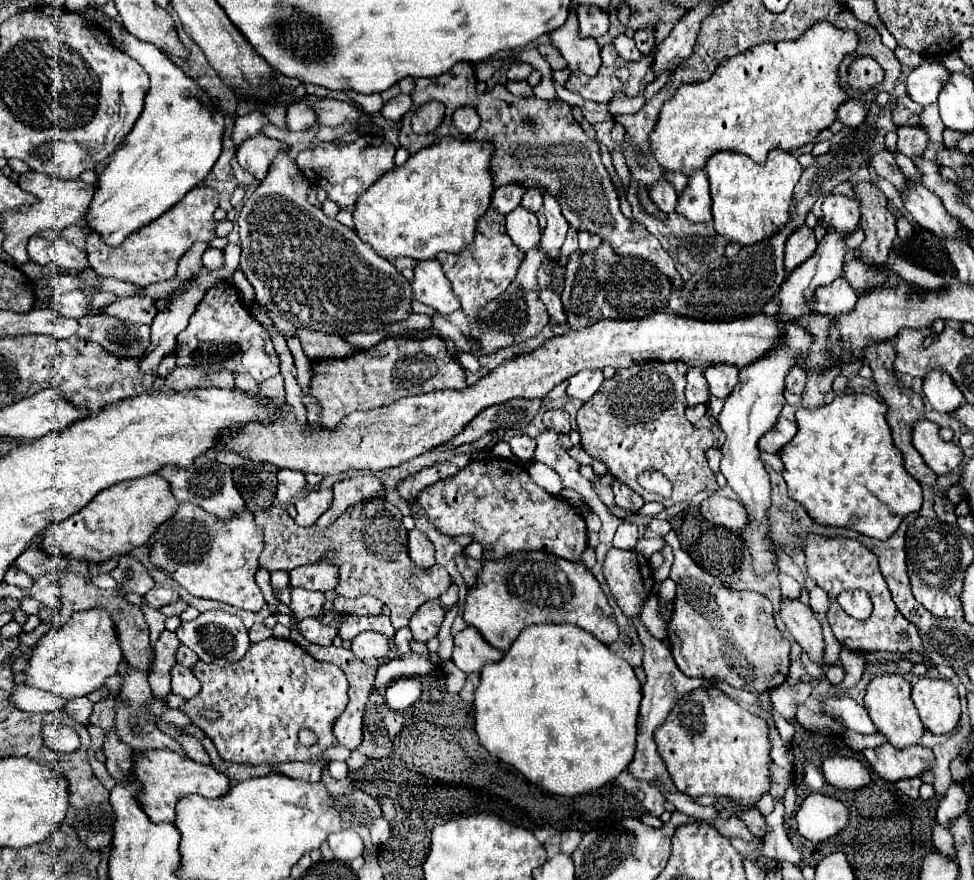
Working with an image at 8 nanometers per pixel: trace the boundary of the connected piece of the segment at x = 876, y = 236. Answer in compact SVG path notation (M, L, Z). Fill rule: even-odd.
M857 182L853 186L855 192L855 200L861 204L861 222L859 228L863 228L865 232L865 240L861 242L861 260L867 264L885 264L891 244L897 238L897 228L895 228L895 216L893 212L889 212L887 208L887 196L871 182Z

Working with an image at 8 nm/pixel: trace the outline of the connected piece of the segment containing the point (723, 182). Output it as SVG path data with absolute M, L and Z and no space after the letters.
M721 150L709 158L705 172L711 184L713 222L717 234L725 236L731 242L753 244L765 236L775 234L789 222L793 186L799 182L803 168L793 154L781 150L769 152L765 164L755 164L743 154Z

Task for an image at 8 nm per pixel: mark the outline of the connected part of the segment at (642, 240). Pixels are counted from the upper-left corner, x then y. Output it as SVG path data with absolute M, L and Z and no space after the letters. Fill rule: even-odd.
M455 64L449 72L439 74L435 78L417 78L415 88L411 92L413 108L403 116L401 130L399 130L399 144L409 154L419 152L423 146L435 144L435 140L443 136L457 136L457 128L451 122L451 116L457 108L471 106L477 110L481 118L479 130L471 136L475 140L485 140L493 144L493 160L489 172L493 176L493 186L499 188L503 184L521 184L523 188L539 188L541 192L549 192L559 204L561 214L575 230L587 230L597 234L603 242L609 242L613 250L621 256L637 256L653 262L667 274L675 288L683 286L679 272L675 270L673 260L663 250L661 242L649 234L641 224L631 218L625 218L619 210L619 196L617 188L613 186L601 156L599 156L599 142L591 140L581 124L573 118L569 104L563 100L541 100L537 96L519 98L513 96L505 86L497 84L495 88L479 94L475 90L475 70L473 64ZM429 100L443 100L447 108L445 122L431 134L415 134L411 130L411 116L413 112L429 102Z

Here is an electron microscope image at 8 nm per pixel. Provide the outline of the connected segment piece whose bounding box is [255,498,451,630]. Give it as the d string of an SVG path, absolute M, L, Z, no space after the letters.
M383 498L363 500L355 506L349 506L331 526L327 526L323 530L317 526L307 526L307 528L297 526L295 520L281 506L271 506L267 510L255 512L255 522L259 522L265 528L265 550L259 556L259 564L263 568L267 568L269 572L275 572L275 570L291 572L297 566L321 564L327 560L339 568L339 582L335 586L335 592L345 598L357 598L357 596L369 594L369 596L381 600L383 606L387 606L391 610L389 618L393 622L395 630L407 626L409 618L413 616L413 612L417 612L417 608L421 604L425 604L427 600L439 598L451 586L451 578L443 566L435 564L435 566L423 570L423 568L417 568L417 564L413 564L407 550L401 548L401 542L407 542L407 530L401 522L401 512Z

